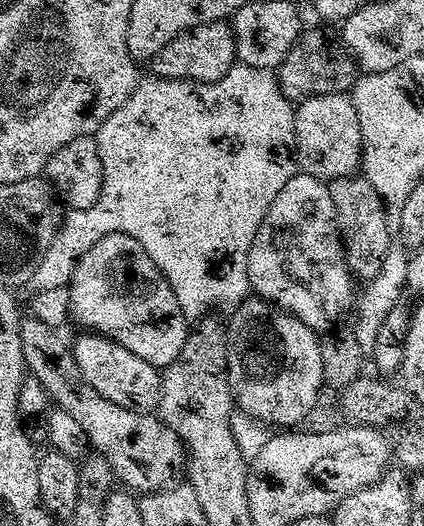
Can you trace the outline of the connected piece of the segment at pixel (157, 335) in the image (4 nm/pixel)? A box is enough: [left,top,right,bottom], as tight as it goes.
[70,232,188,369]

